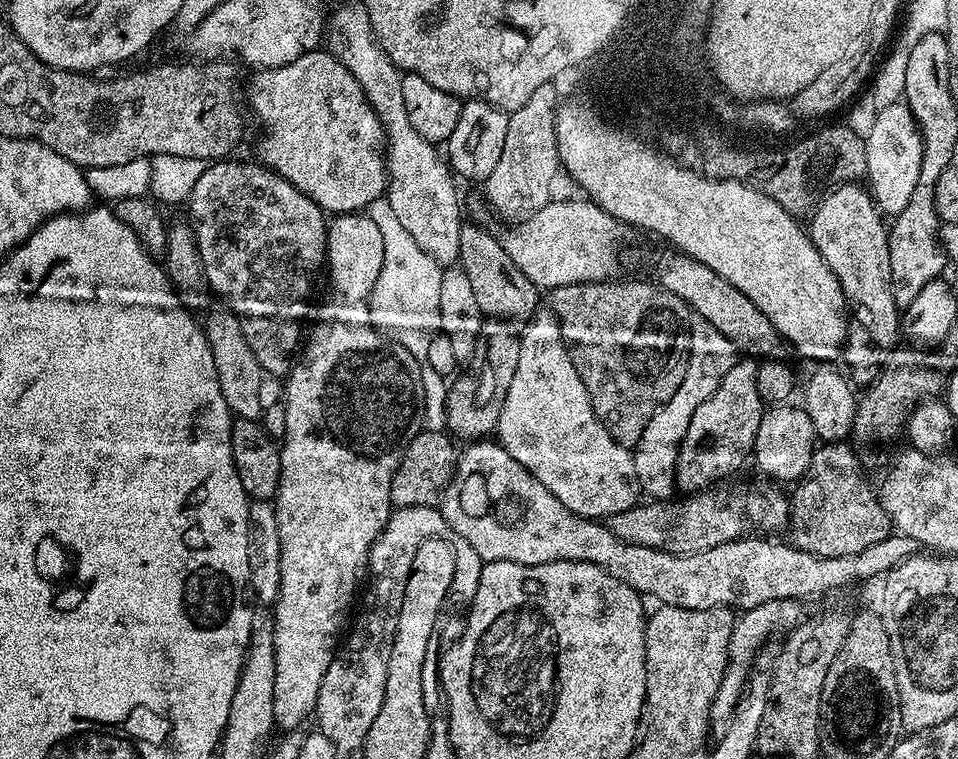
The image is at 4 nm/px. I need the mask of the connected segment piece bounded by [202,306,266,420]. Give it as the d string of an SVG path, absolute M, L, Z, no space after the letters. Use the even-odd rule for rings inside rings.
M226 306L219 307L213 307L203 317L202 327L208 339L210 354L214 354L214 370L218 370L218 386L222 390L222 398L226 398L228 409L239 419L260 420L264 408L258 392L266 377L265 373L258 358L254 358L254 350L250 350L250 342L246 342L246 334L236 315Z

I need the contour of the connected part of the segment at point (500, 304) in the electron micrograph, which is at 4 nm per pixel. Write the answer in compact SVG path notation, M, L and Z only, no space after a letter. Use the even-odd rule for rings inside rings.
M461 223L458 254L459 267L464 269L466 278L470 278L474 298L478 301L478 310L484 313L485 317L499 318L505 322L531 321L541 307L541 293L536 284L530 282L530 278L526 278L522 270L518 270L514 258L506 254L503 243L497 237L495 240L486 229L479 228L476 224Z

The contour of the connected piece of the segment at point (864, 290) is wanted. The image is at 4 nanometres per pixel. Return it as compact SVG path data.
M853 182L851 184L842 184L831 189L832 192L828 197L821 199L817 203L814 211L811 213L810 219L812 219L812 228L810 227L810 235L814 246L822 254L822 258L830 266L830 270L834 270L834 274L838 278L840 285L844 290L844 296L848 300L848 306L850 309L850 319L848 322L848 338L844 345L844 351L842 353L843 363L848 363L846 367L847 375L850 377L853 385L859 386L871 386L876 383L876 380L880 377L881 372L884 371L884 365L892 357L893 352L896 351L898 345L902 340L902 309L894 302L894 294L892 293L892 283L890 282L890 246L888 245L889 229L886 224L883 224L882 213L879 208L876 207L876 202L872 198L871 191L867 187L861 186L859 183Z

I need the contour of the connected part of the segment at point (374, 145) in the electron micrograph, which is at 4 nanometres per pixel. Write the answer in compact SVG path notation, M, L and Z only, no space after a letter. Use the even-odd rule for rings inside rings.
M313 50L304 52L294 62L290 62L281 68L260 68L253 78L252 85L248 88L248 100L252 103L252 112L256 115L258 123L264 127L265 136L256 144L256 152L259 163L263 167L272 169L276 175L283 180L288 180L302 194L309 196L318 207L323 208L328 214L356 214L361 210L367 209L368 205L376 200L381 199L385 195L388 187L388 165L386 163L386 137L384 127L380 125L378 114L370 106L370 102L366 98L366 94L362 90L362 86L354 78L354 74L350 74L350 70L340 59L339 55L333 54L331 51L320 52L321 50Z

